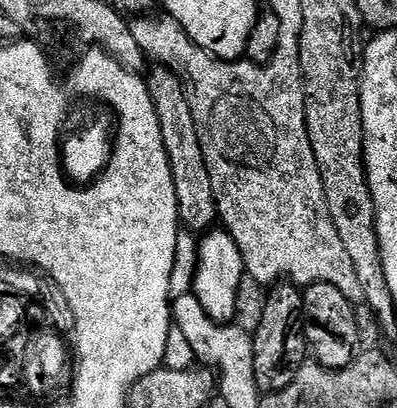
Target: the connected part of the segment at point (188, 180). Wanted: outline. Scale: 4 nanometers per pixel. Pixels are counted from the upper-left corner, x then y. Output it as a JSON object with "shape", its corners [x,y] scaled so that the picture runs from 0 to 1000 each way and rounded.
{"shape":[[[385,162],[373,169],[370,203],[380,250],[390,250],[390,279],[401,289],[401,319],[411,328],[411,358],[431,402],[441,441],[441,485],[451,495],[451,534],[463,556],[494,574],[514,574],[539,556],[549,537],[542,475],[531,466],[531,426],[521,426],[521,397],[511,387],[511,358],[501,358],[501,319],[491,319],[491,279],[481,279],[481,250],[471,250],[466,213],[426,167]]]}

